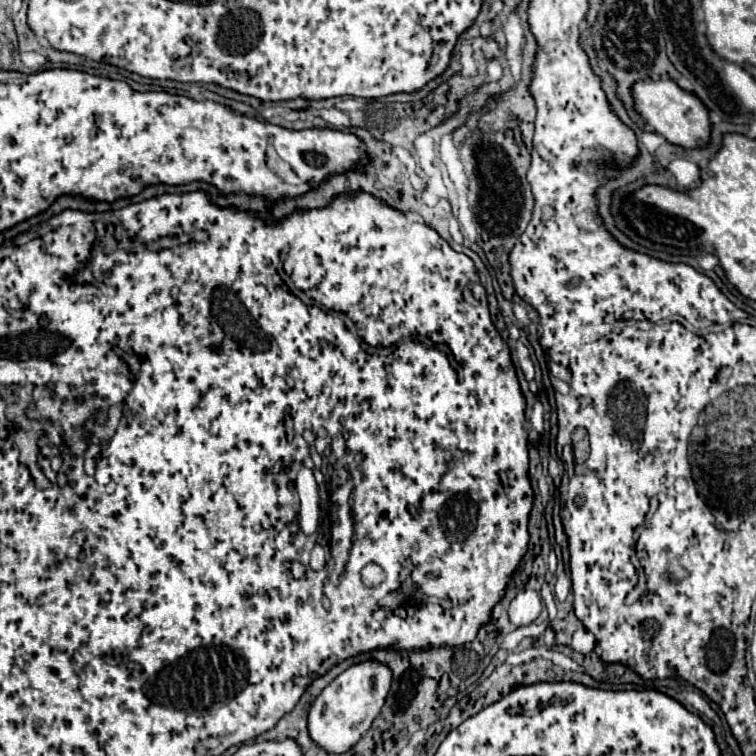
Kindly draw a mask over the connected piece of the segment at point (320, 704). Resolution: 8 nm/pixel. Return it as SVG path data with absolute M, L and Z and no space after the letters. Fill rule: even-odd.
M361 662L339 674L311 704L307 730L311 740L327 754L343 754L353 748L359 738L371 728L385 696L389 692L389 668L377 662Z

